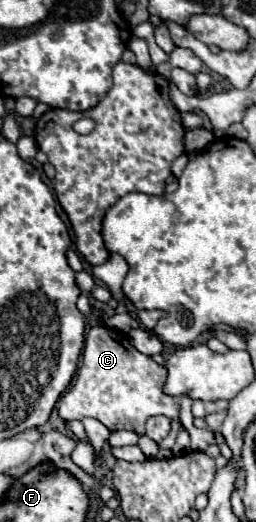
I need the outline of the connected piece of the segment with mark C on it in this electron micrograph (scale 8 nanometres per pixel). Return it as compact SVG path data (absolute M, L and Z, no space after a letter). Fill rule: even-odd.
M95 325L87 333L85 349L83 349L83 363L77 371L77 377L75 377L73 385L61 397L59 415L65 421L73 421L73 419L81 421L83 417L95 417L111 431L127 429L127 431L135 431L137 435L143 435L145 433L145 421L149 417L153 417L153 415L165 415L171 419L179 417L181 407L179 407L177 399L163 393L165 379L167 379L167 369L163 365L157 365L151 357L139 353L133 347L133 343L129 343L129 335L125 335L117 329L109 329L105 325Z

